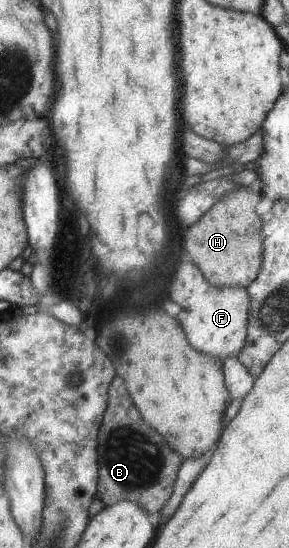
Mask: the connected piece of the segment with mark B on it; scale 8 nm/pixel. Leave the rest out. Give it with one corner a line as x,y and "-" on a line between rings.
112,378
107,390
107,405
96,436
98,484
94,498
104,506
116,502
134,502
146,514
155,517
172,494
173,480
181,458
171,450
162,436
154,432
134,408
122,380

